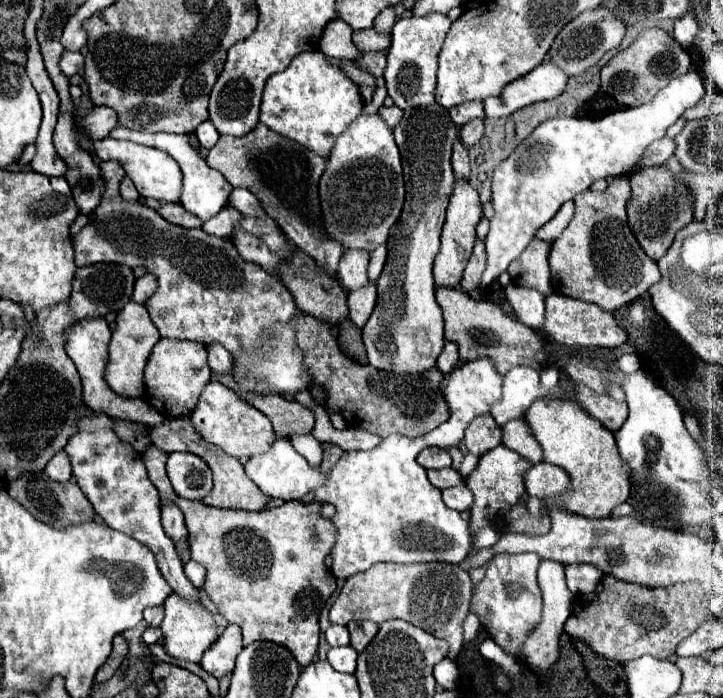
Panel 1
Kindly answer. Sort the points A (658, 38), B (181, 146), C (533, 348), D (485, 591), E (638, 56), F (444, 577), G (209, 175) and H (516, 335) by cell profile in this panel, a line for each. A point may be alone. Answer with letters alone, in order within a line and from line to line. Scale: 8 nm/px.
A E
B G
C H
D
F

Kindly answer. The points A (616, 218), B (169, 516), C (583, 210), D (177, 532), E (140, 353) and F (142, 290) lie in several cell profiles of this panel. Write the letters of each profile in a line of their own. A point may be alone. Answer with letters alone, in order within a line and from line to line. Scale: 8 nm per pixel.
A C
B D
E
F

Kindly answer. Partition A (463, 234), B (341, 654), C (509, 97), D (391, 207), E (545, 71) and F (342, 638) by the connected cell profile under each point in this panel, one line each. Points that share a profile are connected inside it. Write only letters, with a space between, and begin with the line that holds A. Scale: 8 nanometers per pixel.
A
B
C E
D
F

